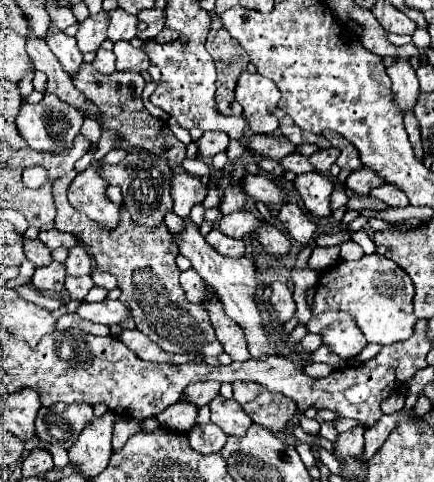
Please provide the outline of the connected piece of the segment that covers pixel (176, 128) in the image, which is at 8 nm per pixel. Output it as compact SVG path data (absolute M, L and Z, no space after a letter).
M170 117L167 124L169 128L171 128L171 131L175 134L177 139L179 139L185 145L189 144L192 141L189 131L179 126L175 118Z

